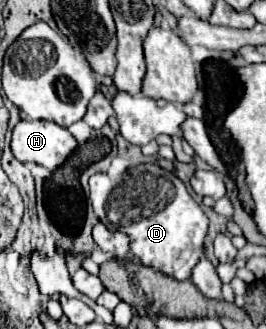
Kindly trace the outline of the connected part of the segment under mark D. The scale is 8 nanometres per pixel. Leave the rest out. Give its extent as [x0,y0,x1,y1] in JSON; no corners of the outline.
[89,164,207,280]

